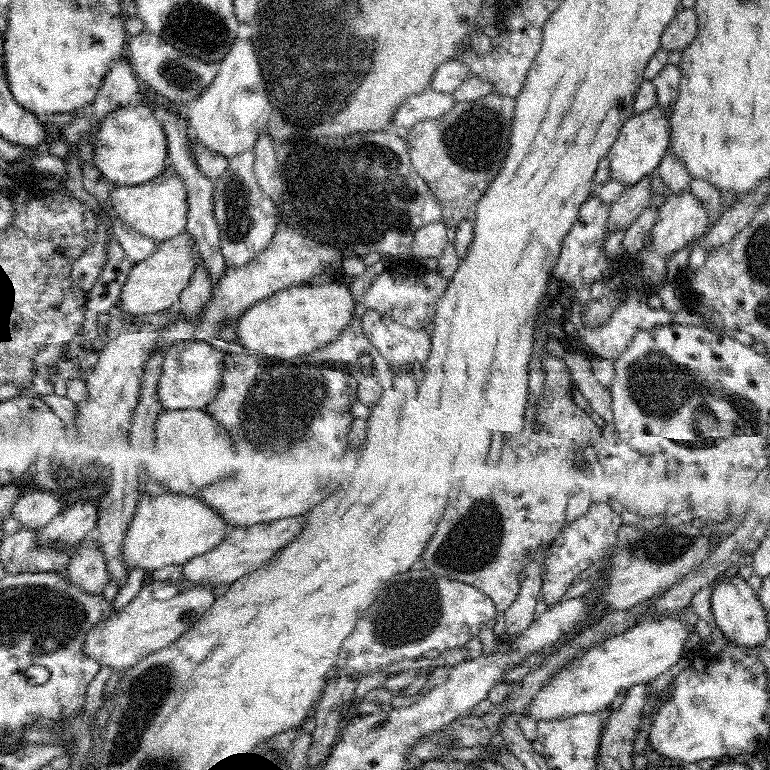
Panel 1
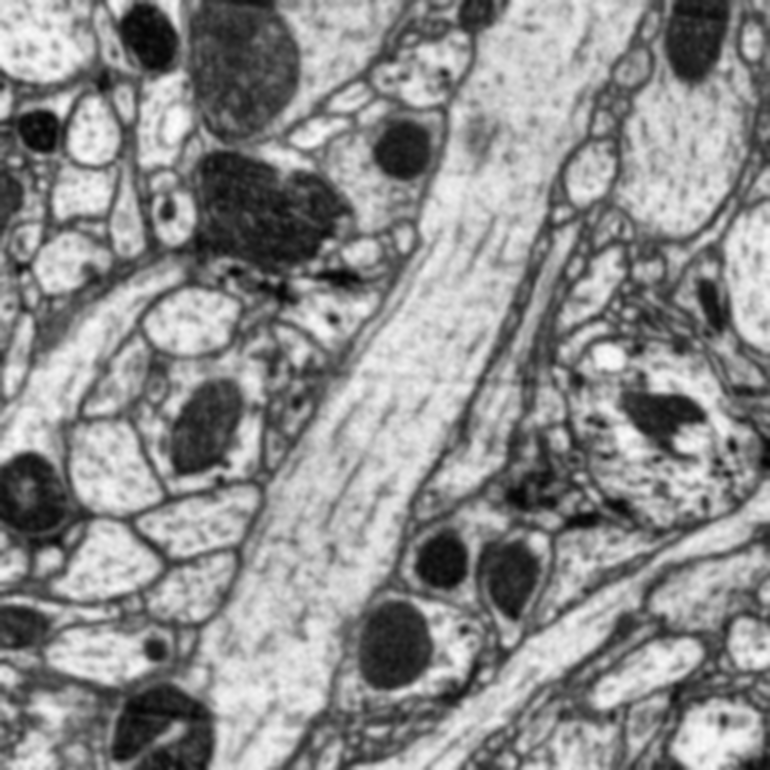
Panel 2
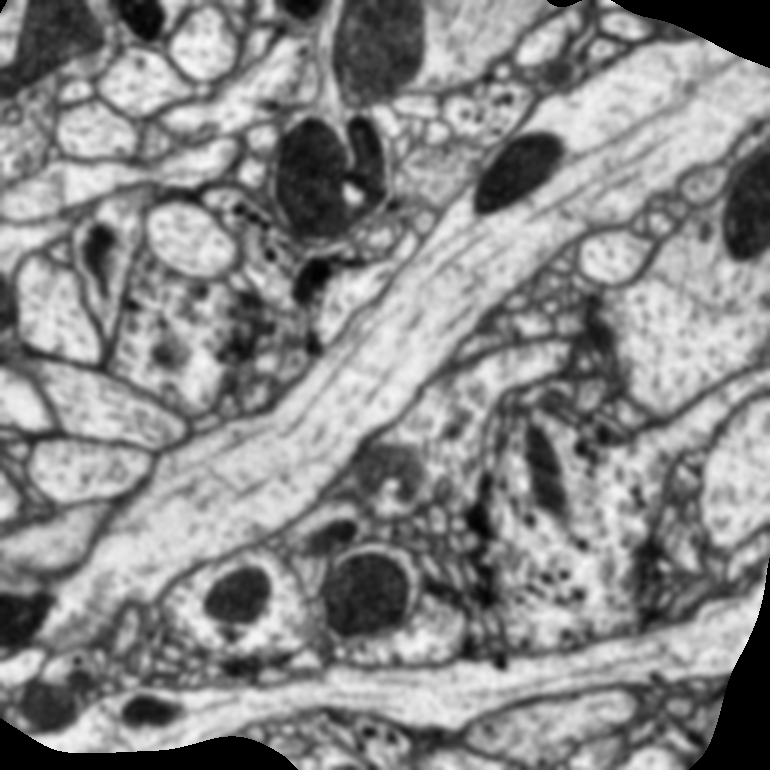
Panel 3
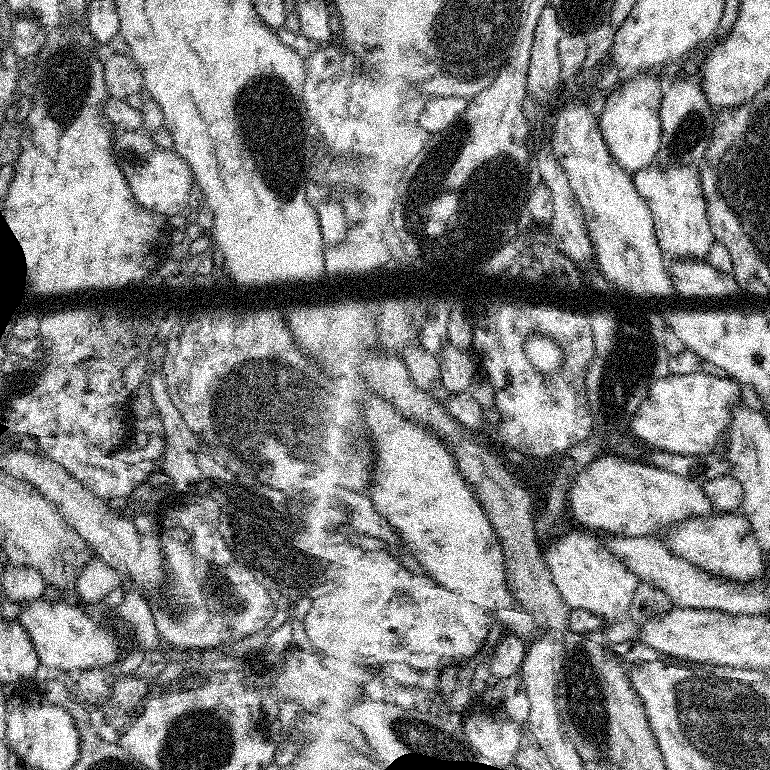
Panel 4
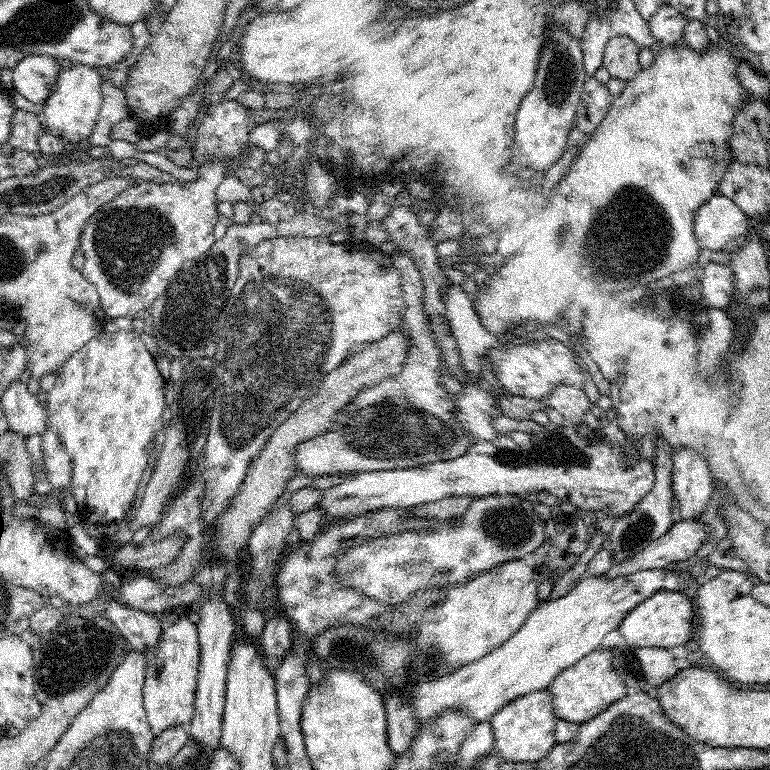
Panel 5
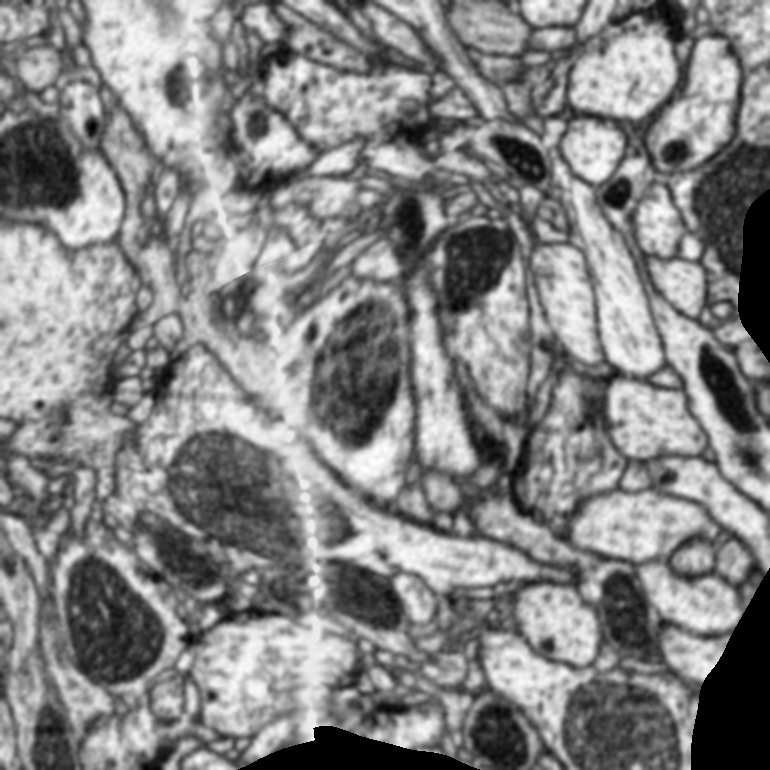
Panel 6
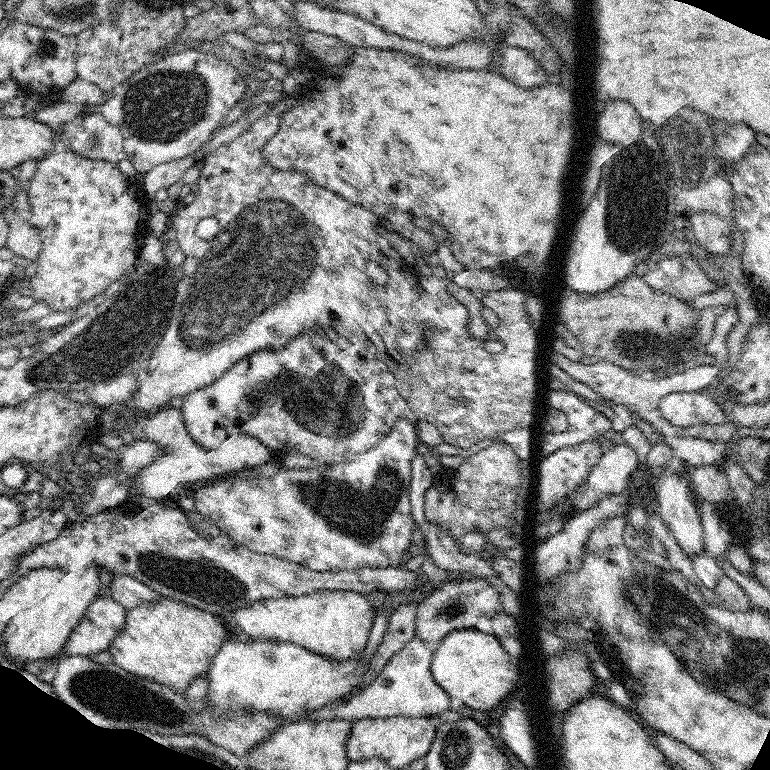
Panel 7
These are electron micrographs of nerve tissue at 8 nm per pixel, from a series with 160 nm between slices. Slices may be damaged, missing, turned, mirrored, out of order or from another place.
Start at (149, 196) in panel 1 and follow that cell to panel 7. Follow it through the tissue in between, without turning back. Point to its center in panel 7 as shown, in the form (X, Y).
(399, 742)

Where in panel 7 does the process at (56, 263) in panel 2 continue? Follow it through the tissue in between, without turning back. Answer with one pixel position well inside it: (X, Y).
(312, 753)

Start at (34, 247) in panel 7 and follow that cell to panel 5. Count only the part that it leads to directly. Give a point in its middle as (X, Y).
(24, 415)

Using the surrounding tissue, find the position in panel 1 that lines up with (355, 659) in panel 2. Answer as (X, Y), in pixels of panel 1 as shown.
(368, 625)

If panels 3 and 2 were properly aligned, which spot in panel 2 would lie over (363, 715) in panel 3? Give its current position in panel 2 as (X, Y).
(573, 676)

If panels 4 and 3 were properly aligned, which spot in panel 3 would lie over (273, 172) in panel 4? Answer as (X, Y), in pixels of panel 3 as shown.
(510, 194)

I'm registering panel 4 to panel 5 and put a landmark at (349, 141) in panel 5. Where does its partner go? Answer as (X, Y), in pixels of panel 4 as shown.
(78, 317)

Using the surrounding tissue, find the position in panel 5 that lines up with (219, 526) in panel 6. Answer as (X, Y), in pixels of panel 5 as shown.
(231, 334)

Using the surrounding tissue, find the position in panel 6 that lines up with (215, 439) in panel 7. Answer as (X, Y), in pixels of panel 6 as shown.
(411, 460)

